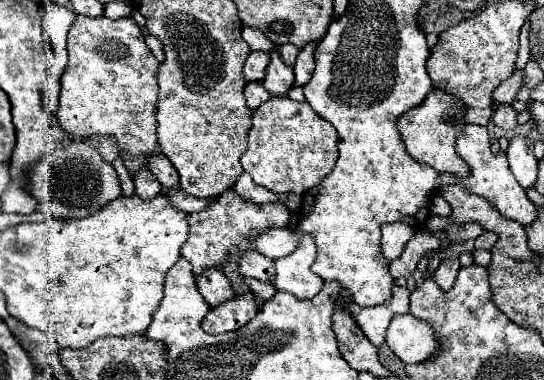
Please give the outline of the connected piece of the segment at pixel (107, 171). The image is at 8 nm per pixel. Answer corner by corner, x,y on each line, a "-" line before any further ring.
79,140
71,144
59,144
35,166
33,174
29,176
29,192
39,198
39,210
47,216
75,220
85,218
119,198
121,186
115,168
105,162
95,148

